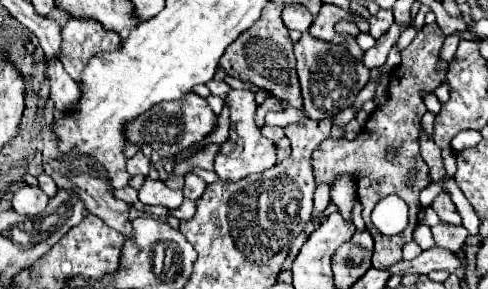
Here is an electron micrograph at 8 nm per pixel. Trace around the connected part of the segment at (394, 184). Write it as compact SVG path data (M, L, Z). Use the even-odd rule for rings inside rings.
M424 24L424 28L416 34L412 44L402 52L402 64L390 72L390 84L388 84L388 104L380 106L376 112L370 114L362 134L348 142L346 138L340 140L324 140L314 154L312 154L312 166L316 182L332 184L338 174L348 174L356 182L356 194L362 202L364 210L364 222L368 232L374 238L374 248L378 248L378 268L388 268L396 260L402 258L402 246L412 240L412 232L418 224L418 212L420 212L420 200L418 194L422 188L430 184L428 166L424 164L420 156L420 120L426 112L426 104L422 100L422 92L434 92L444 80L448 72L448 64L440 62L440 48L444 42L444 34L438 28L438 24ZM396 148L396 158L386 160L386 150ZM410 172L416 172L416 178L410 178ZM388 194L398 194L410 208L410 222L404 232L396 236L384 236L380 234L372 222L370 214L378 200L386 198Z

